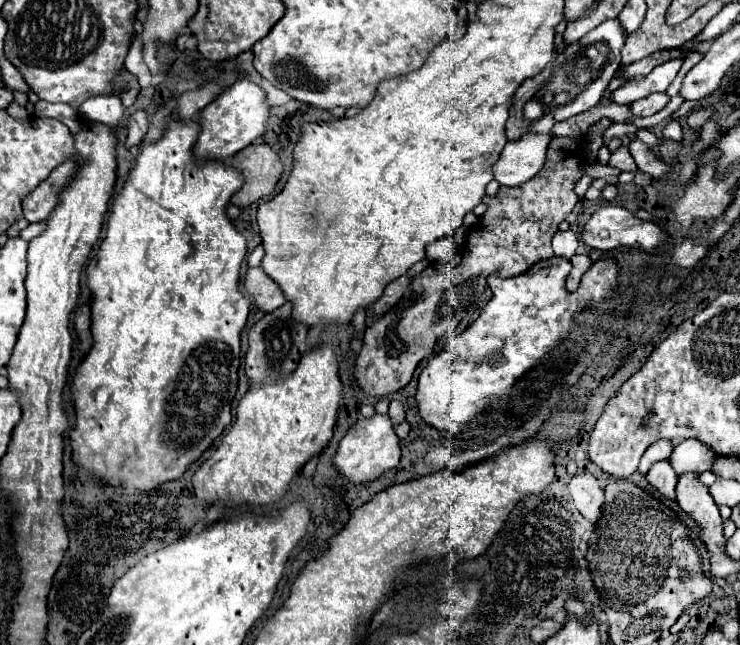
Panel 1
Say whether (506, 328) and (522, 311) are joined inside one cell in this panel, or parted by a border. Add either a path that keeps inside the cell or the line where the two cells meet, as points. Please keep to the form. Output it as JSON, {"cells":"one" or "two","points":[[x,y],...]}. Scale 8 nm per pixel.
{"cells":"one","points":[[512,318]]}

